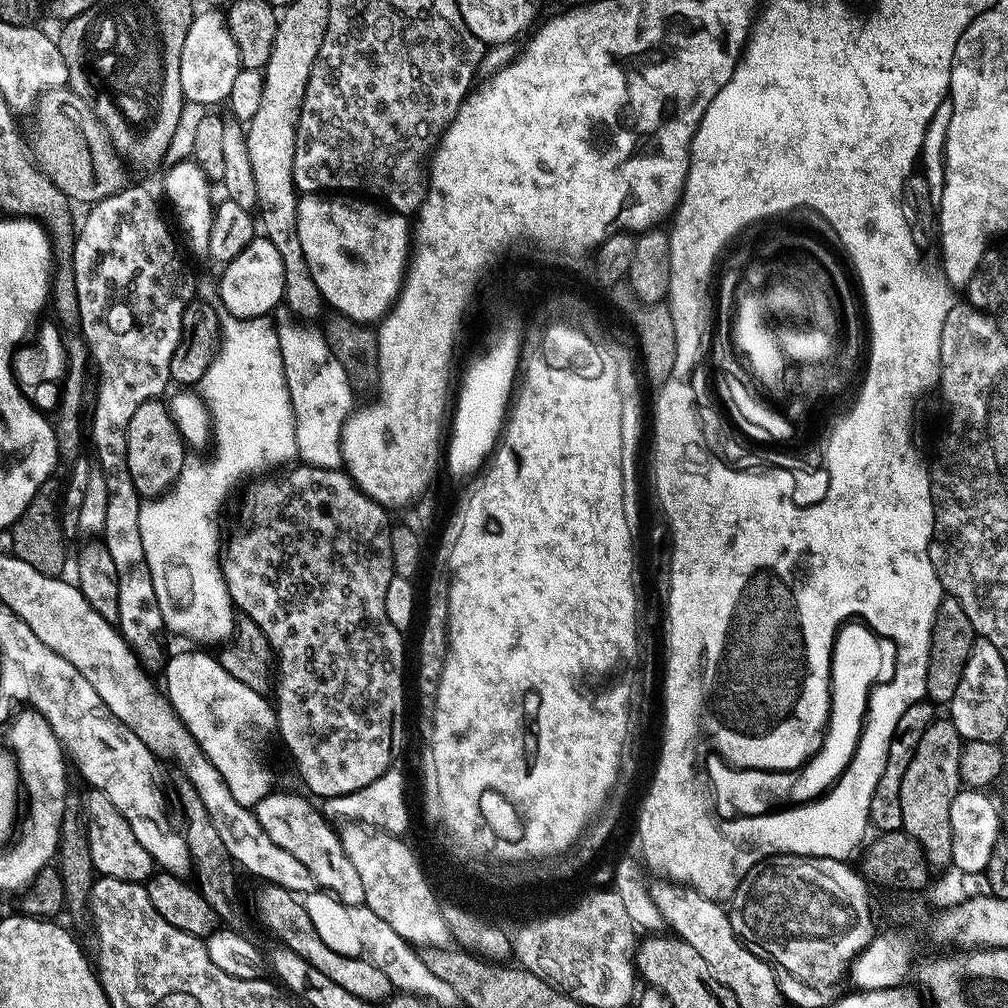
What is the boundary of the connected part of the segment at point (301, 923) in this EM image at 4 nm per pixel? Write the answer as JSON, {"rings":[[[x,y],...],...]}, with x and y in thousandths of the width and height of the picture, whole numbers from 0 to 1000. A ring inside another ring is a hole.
{"rings":[[[266,879],[261,883],[263,885],[258,889],[258,907],[271,927],[278,932],[275,934],[281,939],[292,942],[292,946],[296,946],[304,954],[308,954],[308,958],[312,958],[312,962],[319,962],[319,966],[323,966],[323,970],[327,970],[327,974],[335,974],[335,978],[339,978],[339,982],[347,982],[347,986],[367,993],[370,998],[376,997],[376,992],[384,993],[390,987],[391,981],[387,970],[383,970],[383,966],[379,966],[379,962],[375,962],[375,958],[368,956],[364,950],[335,946],[331,942],[327,942],[327,938],[323,938],[323,935],[319,935],[319,931],[315,931],[314,914],[312,912],[311,906],[303,898],[302,902],[294,894],[297,892],[291,886],[273,879]]]}

